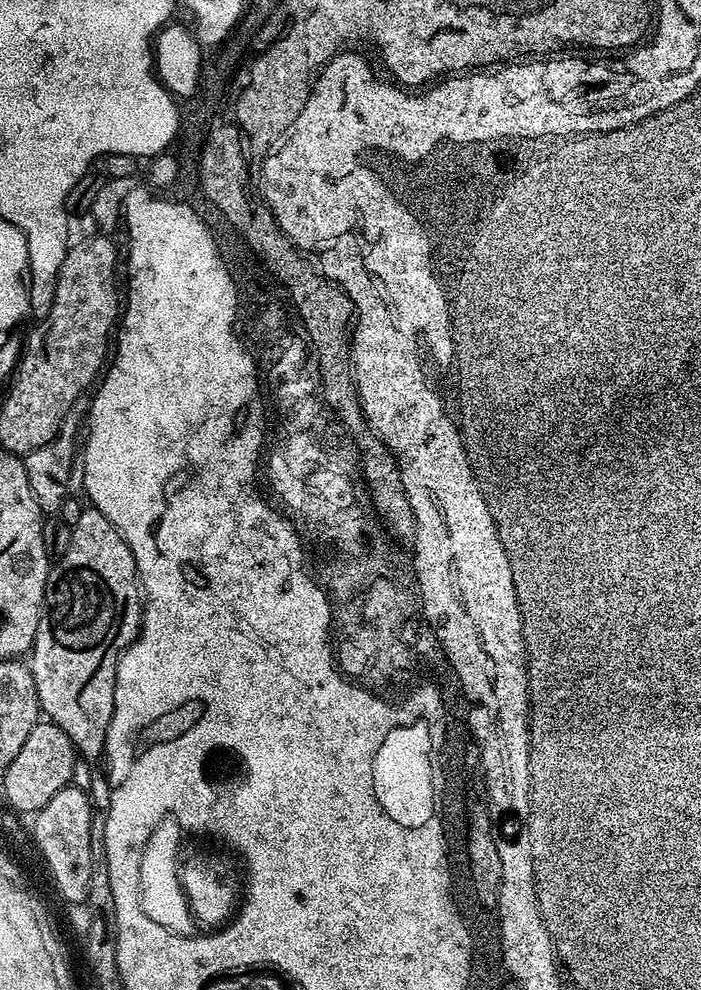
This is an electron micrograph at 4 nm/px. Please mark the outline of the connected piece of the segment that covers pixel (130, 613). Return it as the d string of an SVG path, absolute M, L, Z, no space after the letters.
M83 509L78 524L68 532L68 549L48 570L44 616L38 622L36 641L32 643L30 667L40 711L70 738L77 753L89 762L104 756L106 730L114 714L116 667L122 655L140 633L142 585L136 575L136 563L122 534L98 509Z

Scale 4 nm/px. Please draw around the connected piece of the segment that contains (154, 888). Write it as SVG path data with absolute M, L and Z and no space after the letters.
M175 817L163 819L155 834L149 838L139 866L140 901L146 916L163 929L181 936L191 936L195 933L196 922L181 883L178 852L182 838L184 831Z

